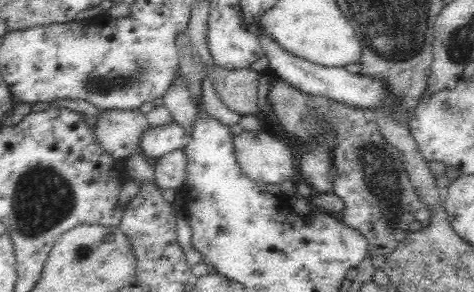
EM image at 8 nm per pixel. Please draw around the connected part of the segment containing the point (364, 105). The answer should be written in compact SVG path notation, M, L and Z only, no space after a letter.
M260 28L260 35L258 36L259 44L269 59L269 68L274 74L288 81L293 87L299 89L299 91L315 97L333 99L349 107L370 110L375 109L375 107L384 107L384 109L390 109L393 113L395 101L394 99L390 99L390 95L384 89L382 81L359 73L351 74L344 67L325 67L324 65L311 63L301 57L297 57L283 50L277 42L271 40L271 37L263 34L263 28Z

